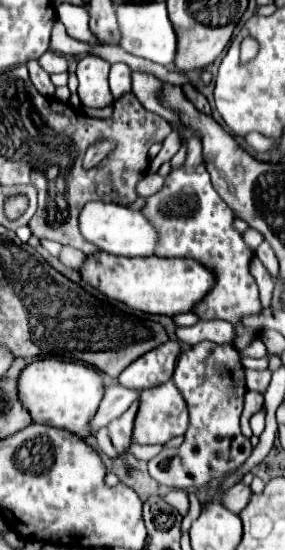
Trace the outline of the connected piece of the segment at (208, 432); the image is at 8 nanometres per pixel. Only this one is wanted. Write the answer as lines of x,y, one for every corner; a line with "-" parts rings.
198,343
180,353
172,381
188,405
188,431
180,447
162,449
152,457
148,461
148,471
152,479
172,489
202,487
238,469
252,453
250,441
240,431
240,413
246,395
246,375
240,353
234,345

